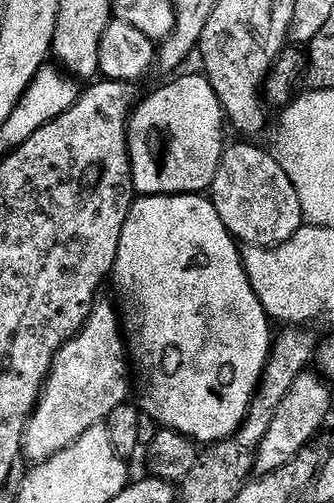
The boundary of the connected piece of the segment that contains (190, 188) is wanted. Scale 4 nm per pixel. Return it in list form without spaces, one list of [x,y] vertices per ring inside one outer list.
[[[191,73],[188,77],[179,75],[168,80],[171,81],[168,85],[161,86],[144,101],[142,98],[131,110],[131,118],[127,120],[127,150],[131,156],[131,174],[136,194],[145,197],[166,193],[203,195],[211,188],[225,148],[225,114],[206,76],[196,73]]]

